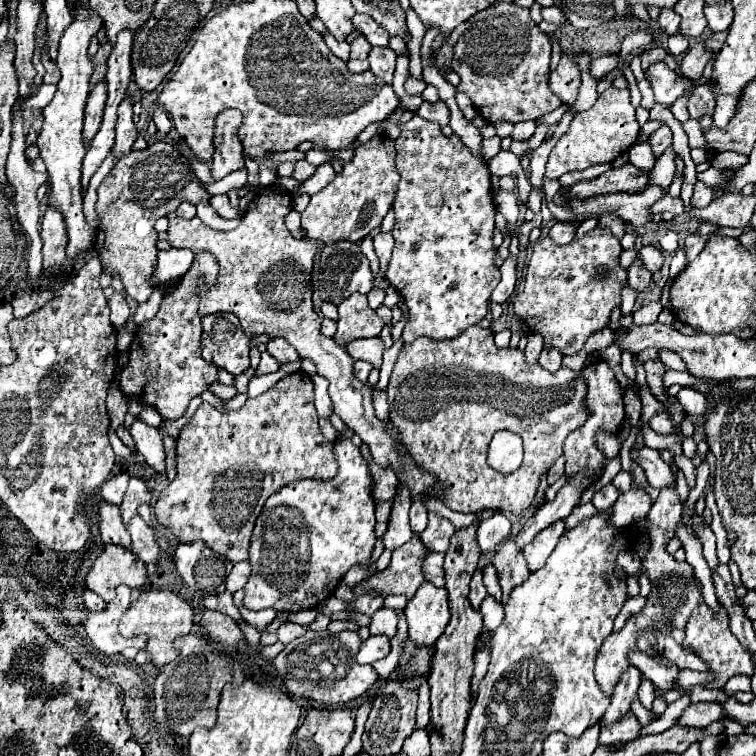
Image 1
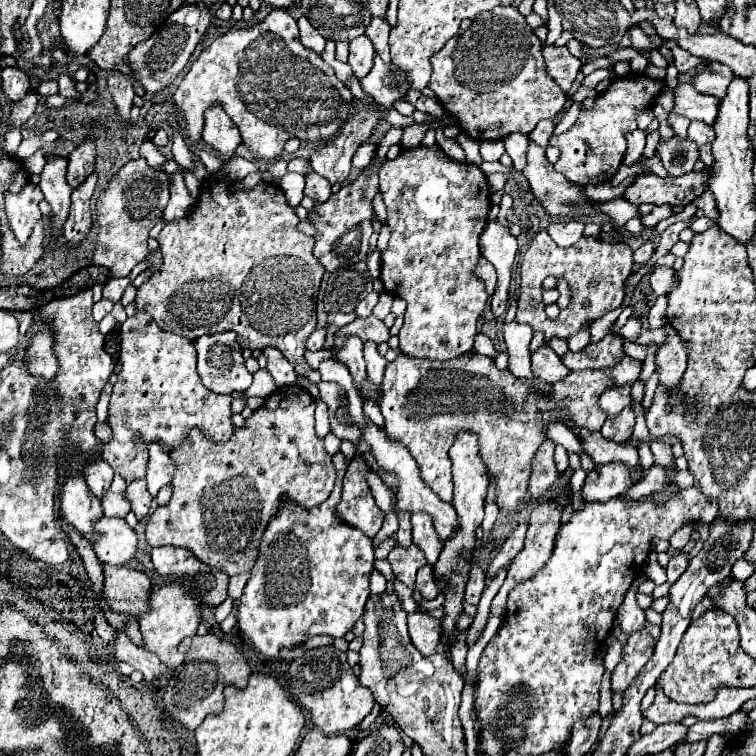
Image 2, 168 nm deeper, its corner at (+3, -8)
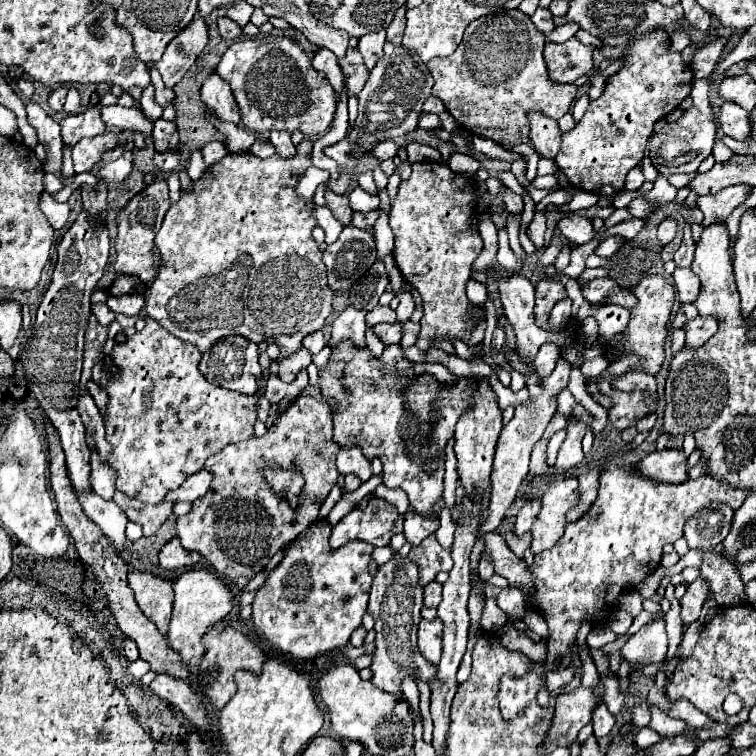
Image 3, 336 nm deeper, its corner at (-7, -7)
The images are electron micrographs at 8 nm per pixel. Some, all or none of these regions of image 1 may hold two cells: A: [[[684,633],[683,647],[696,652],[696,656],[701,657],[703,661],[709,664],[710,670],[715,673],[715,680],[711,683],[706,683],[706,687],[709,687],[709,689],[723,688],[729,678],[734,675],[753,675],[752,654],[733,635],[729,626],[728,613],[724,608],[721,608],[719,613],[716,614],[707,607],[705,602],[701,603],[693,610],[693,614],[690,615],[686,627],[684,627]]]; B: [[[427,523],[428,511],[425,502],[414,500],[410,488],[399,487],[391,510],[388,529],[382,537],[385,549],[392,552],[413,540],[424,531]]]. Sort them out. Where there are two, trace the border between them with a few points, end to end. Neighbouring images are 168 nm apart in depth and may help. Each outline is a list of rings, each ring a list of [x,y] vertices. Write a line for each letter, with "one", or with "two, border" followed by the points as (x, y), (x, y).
A: one
B: two, border (414, 500), (408, 511), (408, 519), (410, 527), (417, 534)

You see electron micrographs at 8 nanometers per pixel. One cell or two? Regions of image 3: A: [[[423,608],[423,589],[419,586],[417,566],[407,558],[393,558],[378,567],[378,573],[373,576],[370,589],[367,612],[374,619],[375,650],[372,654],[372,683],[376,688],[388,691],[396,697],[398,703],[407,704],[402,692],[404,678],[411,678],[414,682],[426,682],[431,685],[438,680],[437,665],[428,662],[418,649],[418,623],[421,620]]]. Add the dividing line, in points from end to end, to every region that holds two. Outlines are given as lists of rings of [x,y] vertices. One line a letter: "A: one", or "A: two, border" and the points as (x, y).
A: one

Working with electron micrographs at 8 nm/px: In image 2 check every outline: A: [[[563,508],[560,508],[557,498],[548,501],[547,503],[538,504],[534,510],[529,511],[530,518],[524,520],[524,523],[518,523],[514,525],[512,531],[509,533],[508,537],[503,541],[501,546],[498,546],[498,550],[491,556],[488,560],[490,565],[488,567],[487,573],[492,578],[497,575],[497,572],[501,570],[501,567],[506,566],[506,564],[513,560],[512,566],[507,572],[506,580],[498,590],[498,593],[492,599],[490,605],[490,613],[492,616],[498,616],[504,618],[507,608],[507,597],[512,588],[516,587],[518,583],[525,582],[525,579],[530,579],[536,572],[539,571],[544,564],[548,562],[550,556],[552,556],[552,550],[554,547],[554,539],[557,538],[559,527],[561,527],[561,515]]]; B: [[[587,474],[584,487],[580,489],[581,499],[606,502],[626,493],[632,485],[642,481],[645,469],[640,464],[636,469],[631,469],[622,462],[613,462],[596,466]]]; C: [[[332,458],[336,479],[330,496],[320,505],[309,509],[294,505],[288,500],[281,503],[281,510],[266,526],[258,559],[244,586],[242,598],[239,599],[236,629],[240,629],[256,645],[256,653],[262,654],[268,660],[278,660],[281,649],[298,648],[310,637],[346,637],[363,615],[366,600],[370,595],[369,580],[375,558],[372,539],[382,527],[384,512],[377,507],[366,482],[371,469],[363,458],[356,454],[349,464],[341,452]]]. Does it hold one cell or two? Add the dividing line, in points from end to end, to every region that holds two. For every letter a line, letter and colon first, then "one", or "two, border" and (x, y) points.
A: two, border (527, 520), (528, 525), (524, 543), (514, 559)
B: one
C: two, border (349, 464), (342, 479), (335, 515), (339, 521), (358, 528), (371, 540)

